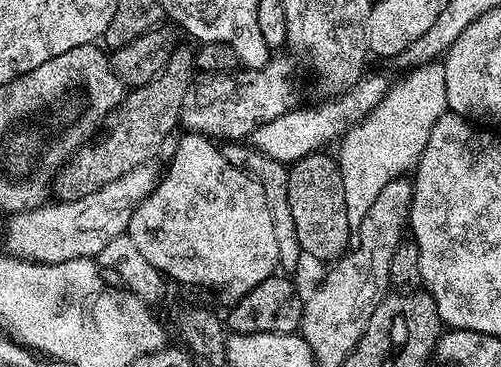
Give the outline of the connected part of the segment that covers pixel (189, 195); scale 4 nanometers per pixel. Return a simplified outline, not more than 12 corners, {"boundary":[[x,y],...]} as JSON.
{"boundary":[[186,132],[127,235],[170,282],[279,269],[267,195]]}

